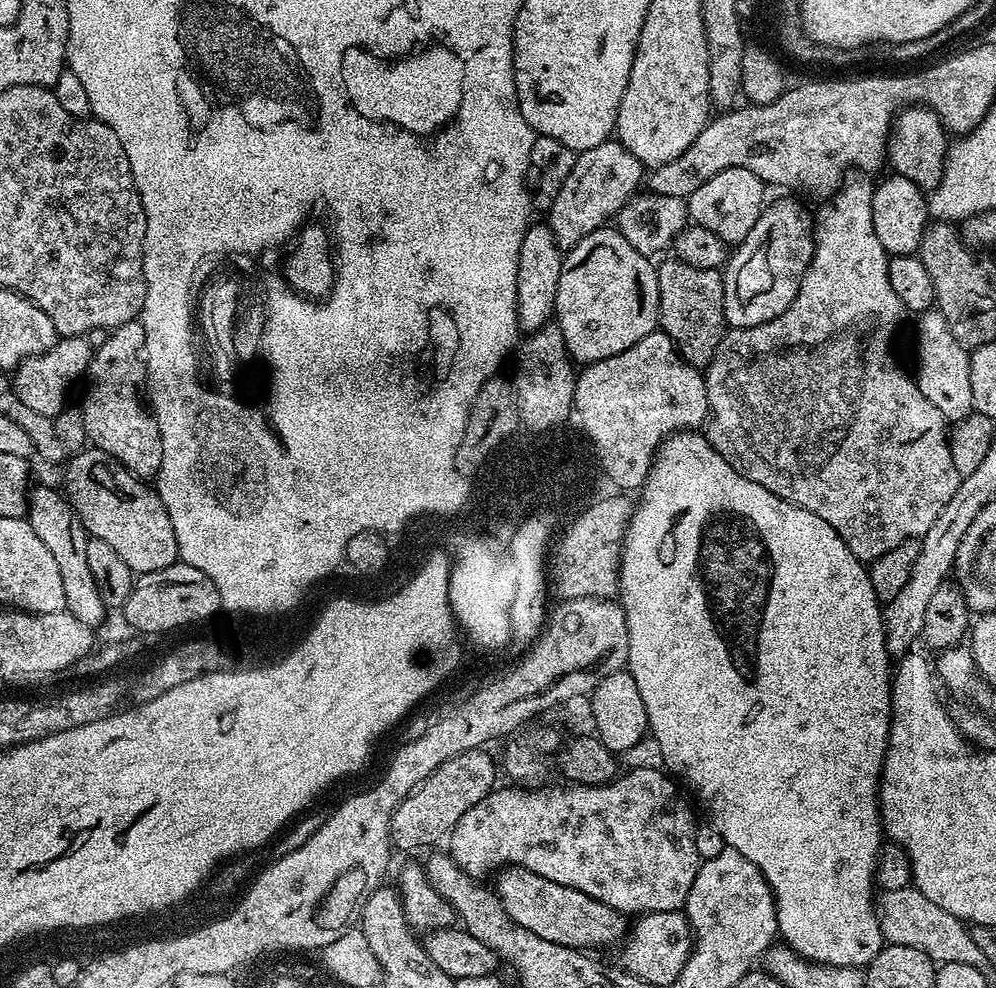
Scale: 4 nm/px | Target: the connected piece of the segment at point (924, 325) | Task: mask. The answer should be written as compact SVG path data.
M929 310L917 320L920 321L916 324L916 386L944 415L945 421L959 422L973 411L969 353L952 337L946 318L938 310Z

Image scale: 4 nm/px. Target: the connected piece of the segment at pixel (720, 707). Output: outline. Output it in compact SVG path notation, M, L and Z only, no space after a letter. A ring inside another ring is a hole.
M677 430L657 447L638 495L640 504L638 500L628 520L620 550L618 603L626 614L626 670L638 686L638 694L642 694L648 730L651 739L656 740L662 749L664 768L700 792L701 798L708 803L708 812L712 815L709 816L710 822L718 834L722 834L725 845L738 850L742 858L750 858L750 862L760 868L772 897L776 899L779 939L815 964L863 969L886 944L872 890L877 857L882 847L878 793L888 735L892 729L894 671L884 632L882 601L874 594L865 561L853 554L848 543L840 537L838 530L834 530L834 526L830 526L830 522L826 522L826 518L818 518L818 514L778 498L778 494L770 494L766 486L758 486L758 482L750 482L750 478L738 474L738 470L734 470L734 466L712 448L707 435L696 430ZM799 864L804 873L800 881L796 881L792 871ZM816 867L821 868L820 876L816 872L808 873ZM792 896L800 896L800 900L792 901Z

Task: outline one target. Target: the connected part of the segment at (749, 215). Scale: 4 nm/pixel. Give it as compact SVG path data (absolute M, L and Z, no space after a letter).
M722 170L714 174L714 178L702 182L702 186L686 198L688 215L695 223L706 226L706 230L713 232L725 246L735 246L744 241L746 234L750 234L754 222L762 214L766 205L764 191L764 181L758 178L758 174L750 174L750 170Z

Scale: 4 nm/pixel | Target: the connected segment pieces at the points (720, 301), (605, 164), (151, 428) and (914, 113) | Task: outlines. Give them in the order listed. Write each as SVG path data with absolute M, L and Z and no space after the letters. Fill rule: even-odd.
M675 258L656 264L660 291L659 327L676 343L680 357L690 366L707 369L726 331L724 278L715 268L690 266Z
M615 138L579 153L570 174L566 174L566 182L562 182L558 194L546 209L547 226L561 249L573 248L586 238L586 234L605 227L619 213L622 205L637 193L639 188L636 187L639 184L641 187L645 176L644 165Z
M139 319L111 329L105 344L93 351L86 373L88 389L84 392L84 404L79 405L79 410L82 422L86 422L91 447L110 454L110 458L118 461L123 468L130 469L134 475L148 482L160 473L162 438L155 416L142 399L148 379L145 350L146 330Z
M909 105L893 119L886 158L895 175L910 178L910 182L922 190L931 190L938 186L938 182L942 182L949 143L947 129L933 111L924 105Z

